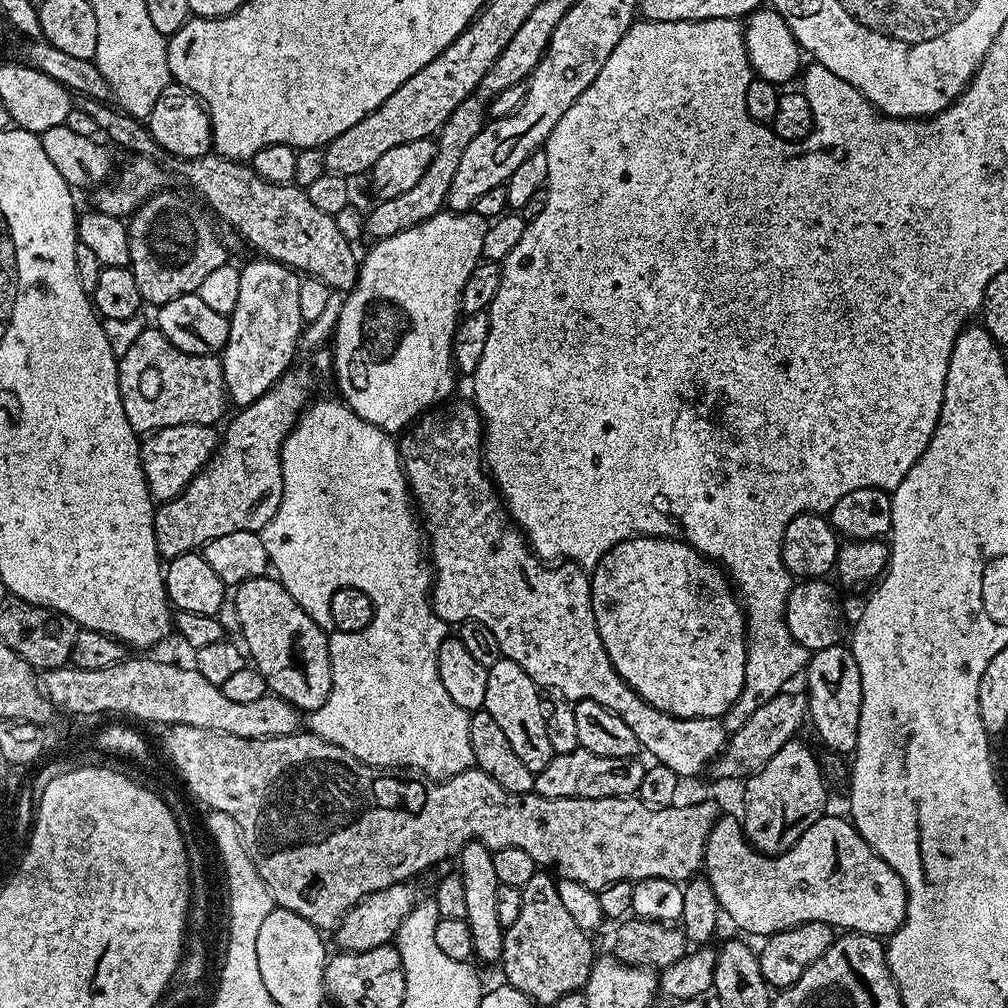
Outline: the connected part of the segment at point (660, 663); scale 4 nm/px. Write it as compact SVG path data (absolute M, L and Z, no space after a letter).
M634 536L622 542L618 542L615 546L600 559L594 571L590 576L592 582L592 605L594 606L594 618L598 622L598 634L602 634L602 642L606 646L606 654L610 654L610 662L614 666L614 670L618 670L621 678L641 696L647 704L654 706L658 710L662 710L671 716L678 718L720 718L724 713L730 710L730 706L737 703L741 699L744 689L744 667L748 661L748 640L746 639L746 613L742 607L741 601L738 599L737 593L734 591L733 585L730 583L729 577L726 575L725 569L719 563L713 562L707 556L701 556L691 544L680 538L669 538L667 536Z

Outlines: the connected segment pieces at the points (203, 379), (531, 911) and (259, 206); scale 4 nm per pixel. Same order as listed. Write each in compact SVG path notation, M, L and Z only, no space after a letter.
M145 326L138 338L131 343L126 354L118 360L118 386L122 406L126 410L126 418L137 434L157 432L170 426L183 424L215 425L216 419L224 412L226 405L226 389L224 386L224 365L216 354L195 356L189 352L178 350L155 326Z
M537 870L534 878L530 878L530 882L526 882L526 886L520 889L520 897L522 898L522 910L518 910L518 919L515 920L514 926L504 929L504 950L500 954L499 963L504 964L504 976L506 984L515 990L521 991L522 994L529 997L533 1005L540 1006L540 1004L548 1004L554 1006L563 997L568 996L572 992L580 992L585 987L592 973L592 966L594 963L594 955L592 956L592 944L589 933L584 932L578 926L578 922L574 922L573 916L566 911L566 905L562 902L562 898L558 898L558 886L553 877L548 877L544 870Z
M78 94L73 97L73 107L85 111L94 120L97 131L102 134L104 132L109 137L106 138L113 145L116 143L120 147L132 151L133 155L145 156L156 161L156 163L163 164L165 169L170 172L172 170L186 178L187 182L204 196L213 210L222 219L234 226L267 259L276 260L280 264L287 265L293 271L318 279L329 289L342 294L346 294L356 287L360 260L354 254L353 243L342 234L335 217L323 213L322 210L318 209L318 206L314 206L314 202L310 201L305 189L295 184L266 183L264 179L258 178L251 165L241 161L227 160L224 156L219 156L215 152L209 152L192 159L172 156L154 142L153 136L149 134L147 127L141 121L124 114L103 100L90 99L88 96Z

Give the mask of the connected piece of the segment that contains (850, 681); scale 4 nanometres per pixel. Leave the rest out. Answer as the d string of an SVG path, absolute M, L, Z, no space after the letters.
M843 643L826 646L826 650L815 650L809 655L806 665L808 676L808 716L810 724L816 727L816 732L836 752L855 753L856 739L858 738L858 722L862 714L862 674L858 670L858 662L854 658L851 647Z

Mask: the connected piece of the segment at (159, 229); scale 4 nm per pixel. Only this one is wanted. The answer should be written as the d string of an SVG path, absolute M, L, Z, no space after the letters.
M161 190L153 194L137 212L132 213L127 221L130 267L138 282L138 290L142 290L142 298L152 306L159 306L171 300L178 300L182 296L199 293L202 281L207 275L218 266L229 263L230 260L223 242L216 237L211 222L200 213L199 206L191 204L186 197L179 196L176 192L168 191Z

